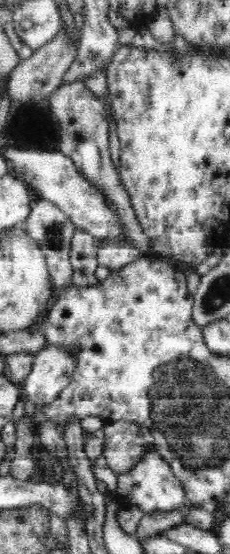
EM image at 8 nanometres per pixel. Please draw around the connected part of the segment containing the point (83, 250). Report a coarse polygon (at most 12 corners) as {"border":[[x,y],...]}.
{"border":[[77,228],[71,238],[74,271],[93,274],[99,265],[97,241]]}

